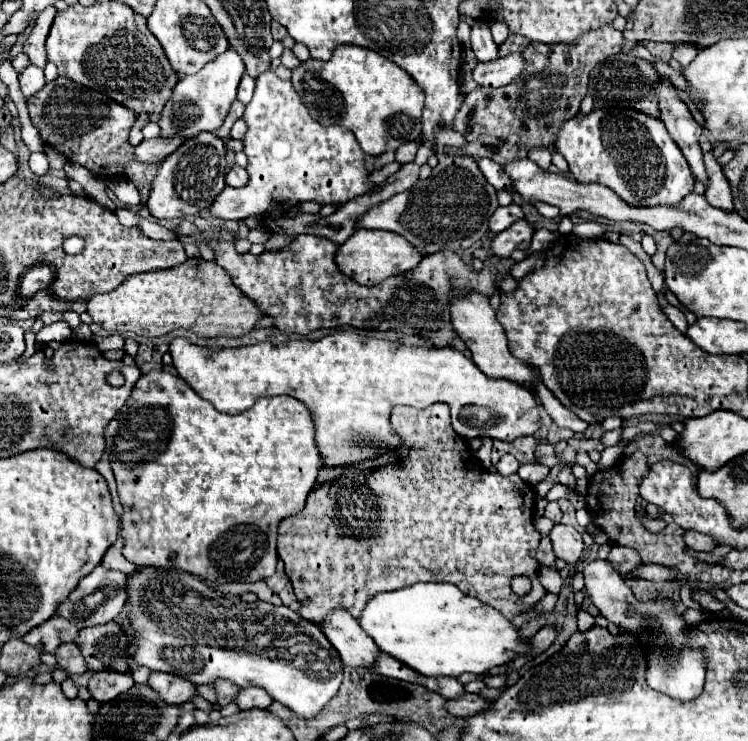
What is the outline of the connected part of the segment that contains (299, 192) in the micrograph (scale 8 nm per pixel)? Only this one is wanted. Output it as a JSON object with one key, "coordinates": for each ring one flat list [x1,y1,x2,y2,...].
{"coordinates":[[265,72,257,78,257,88,253,94,253,100,245,108,243,120,247,122,249,130,245,134,245,154,249,158,247,164,247,174,249,174,249,184,241,188,225,188,217,200,211,204,211,216,223,218,223,220,245,220,249,216,261,216,263,212,271,210,275,206,275,192,279,202,307,202,315,200,319,204,345,204,347,200,361,196,371,190,367,184,367,170,363,166,363,150,359,148,353,132,349,132,343,126,321,126,317,124,305,104,301,104,301,98,297,96,295,88,291,82,281,80,275,76,275,72]]}

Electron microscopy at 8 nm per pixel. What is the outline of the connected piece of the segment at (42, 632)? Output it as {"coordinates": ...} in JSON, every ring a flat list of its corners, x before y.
{"coordinates":[[53,616,45,620,39,628,29,630,23,640,33,648,37,648,39,652,55,652,59,644,73,642,77,634,79,634,77,626,73,626,69,620,61,616]]}

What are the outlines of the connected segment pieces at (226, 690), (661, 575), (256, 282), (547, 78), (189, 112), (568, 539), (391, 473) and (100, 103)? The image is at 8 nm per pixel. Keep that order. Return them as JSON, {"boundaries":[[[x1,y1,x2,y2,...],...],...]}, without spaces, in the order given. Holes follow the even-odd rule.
{"boundaries":[[[217,680,215,682,215,690,217,690,217,696,219,696,219,702,217,702,217,706,227,706,227,704,231,704,233,702,233,696,237,696,237,692,241,690,239,686,235,686,233,682,229,682,229,680]],[[641,565,638,569,628,573,622,574,622,577,625,579,629,579,632,577,640,577,647,580,654,580,654,581,667,581,677,577,677,570,669,569,665,566,661,565]],[[297,236,297,240,283,250,277,252,263,252,261,256,253,254,237,254,233,242,225,240,209,240,209,246,213,246,213,252,217,256,217,264,225,268,225,272,231,276,233,284,253,300,259,310,265,316,273,318,273,326,281,332,295,332,295,334,309,334,321,328,337,328,337,326,353,326,353,328,365,328,365,330,397,330,405,334,417,334,429,340,433,346,443,348,451,342,455,336,451,326,451,314,449,314,449,296,455,292,455,288,471,288,481,294,495,294,495,272,489,268,483,268,481,272,469,270,463,260,453,252,437,252,431,256,425,256,417,268,387,278,379,286,367,288,359,286,351,278,339,272,335,266,335,252,337,244,331,240,323,240,319,236]],[[613,26,585,32,585,36,573,44,531,42,521,52,525,56,525,72,521,72,513,84,503,88,479,88,465,96,453,120,453,130,467,140,467,146,449,148,447,154,467,154,473,158,489,158,497,164,509,164,509,160,525,158,529,148,551,148,557,138,557,128,561,128,565,120,571,120,571,116,577,116,593,66,619,54,623,44,623,34]],[[225,50,217,60,205,64,197,74,193,76,183,76,179,84,173,90,173,96,167,100,165,108,161,110,159,118,159,128,161,128,161,138,195,138,201,132,213,132,221,128,223,120,227,118,227,112,237,98,237,86,241,76,245,74,245,64,241,56,235,50]],[[557,524,553,526,549,538,553,542,553,552,557,558,565,560,567,564,575,564,581,558,583,540,581,540,581,534,573,526]],[[433,404,425,410,397,406,391,414,391,426,405,444,413,444,411,450,401,450,401,464,371,472,347,470,345,476,313,490,305,508,279,526,279,558,285,562,285,572,293,582,297,600,307,600,299,608,299,614,315,624,323,624,329,610,345,608,359,618,375,594,399,590,415,582,451,582,467,596,475,596,483,604,497,608,509,620,531,610,545,596,545,588,537,578,539,564,531,556,531,550,541,540,533,526,537,500,533,488,517,474,505,478,481,468,469,442,451,428,449,408,445,404],[519,574,529,576,533,584,525,596,517,596,511,590,511,578]],[[63,76,47,82,37,94,27,98,27,108,33,126,39,128,41,138,47,146,61,152,69,162,85,166,97,178,133,180,141,194,141,204,147,204,159,166,135,162,133,146,127,142,127,136,137,116,129,108,113,102,103,92,75,86,73,80]]]}

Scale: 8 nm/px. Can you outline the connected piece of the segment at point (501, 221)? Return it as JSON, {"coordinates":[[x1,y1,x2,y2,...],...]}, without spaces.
{"coordinates":[[511,204,511,206,499,206,495,210,495,214,489,218,489,228,491,232,503,232,507,230,511,224,515,224,517,220,525,220,525,214,523,210,517,206,517,204]]}

